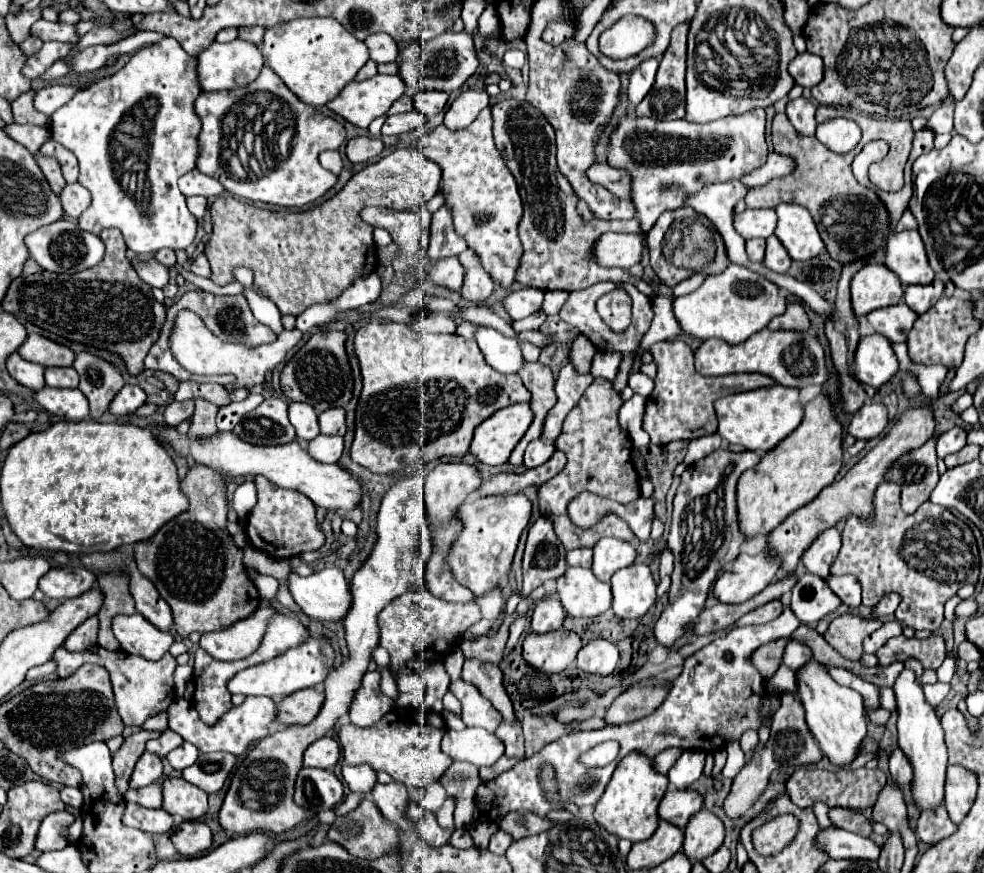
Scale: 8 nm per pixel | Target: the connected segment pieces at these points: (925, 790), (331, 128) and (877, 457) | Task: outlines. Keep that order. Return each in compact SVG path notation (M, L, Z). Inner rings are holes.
M902 671L894 683L894 693L898 701L898 747L910 761L914 769L912 777L912 799L914 805L920 811L936 809L942 805L944 799L944 779L946 779L946 767L948 767L948 753L944 745L944 731L940 727L940 721L932 709L932 705L926 703L920 683L916 681L912 671Z
M264 67L258 79L242 89L216 91L216 93L202 91L194 107L202 121L202 131L198 135L196 169L218 179L224 185L224 189L230 191L232 195L248 201L260 201L260 203L270 203L280 207L304 207L306 203L320 199L326 191L330 191L338 183L338 175L320 167L318 155L320 151L326 149L338 149L344 143L346 139L344 125L338 123L334 117L328 117L318 109L300 101L272 69ZM246 131L254 135L254 149L248 157L248 163L242 165L236 155L236 147L238 147L236 141L242 141L242 135Z
M912 407L912 409L904 411L900 421L890 429L890 433L874 449L870 449L840 481L834 481L816 499L812 499L808 505L800 507L788 519L784 519L768 535L768 547L782 559L782 571L784 573L794 573L796 567L798 567L798 559L810 547L810 543L818 537L818 533L832 527L832 525L836 525L842 517L858 515L858 517L870 519L870 515L872 515L870 499L872 499L874 487L878 487L884 481L884 475L890 467L890 461L898 459L898 455L906 453L908 449L920 447L926 439L930 439L930 435L934 435L932 411L922 409L922 407Z

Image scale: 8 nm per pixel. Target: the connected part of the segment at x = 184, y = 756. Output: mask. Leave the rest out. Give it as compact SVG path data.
M184 743L184 745L176 747L174 751L170 751L166 759L170 761L170 765L172 765L174 769L182 771L182 769L186 769L188 765L196 763L196 759L198 759L198 749L196 749L194 745L190 745L190 743Z

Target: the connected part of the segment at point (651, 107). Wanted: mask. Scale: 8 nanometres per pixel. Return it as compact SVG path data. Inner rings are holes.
M690 21L680 23L672 31L670 45L660 61L658 73L656 73L656 83L650 95L646 95L638 105L636 105L636 117L654 117L658 121L670 121L670 119L682 119L684 117L684 71L686 71L686 41L688 41L688 31L690 31Z

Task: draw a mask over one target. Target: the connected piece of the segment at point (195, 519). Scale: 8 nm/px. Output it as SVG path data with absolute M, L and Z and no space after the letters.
M196 465L180 483L180 489L190 499L188 511L170 519L150 539L138 541L134 545L134 561L138 571L162 591L174 613L176 631L186 639L194 631L220 631L250 617L260 605L260 595L242 573L242 551L234 545L226 527L226 483L210 467Z

